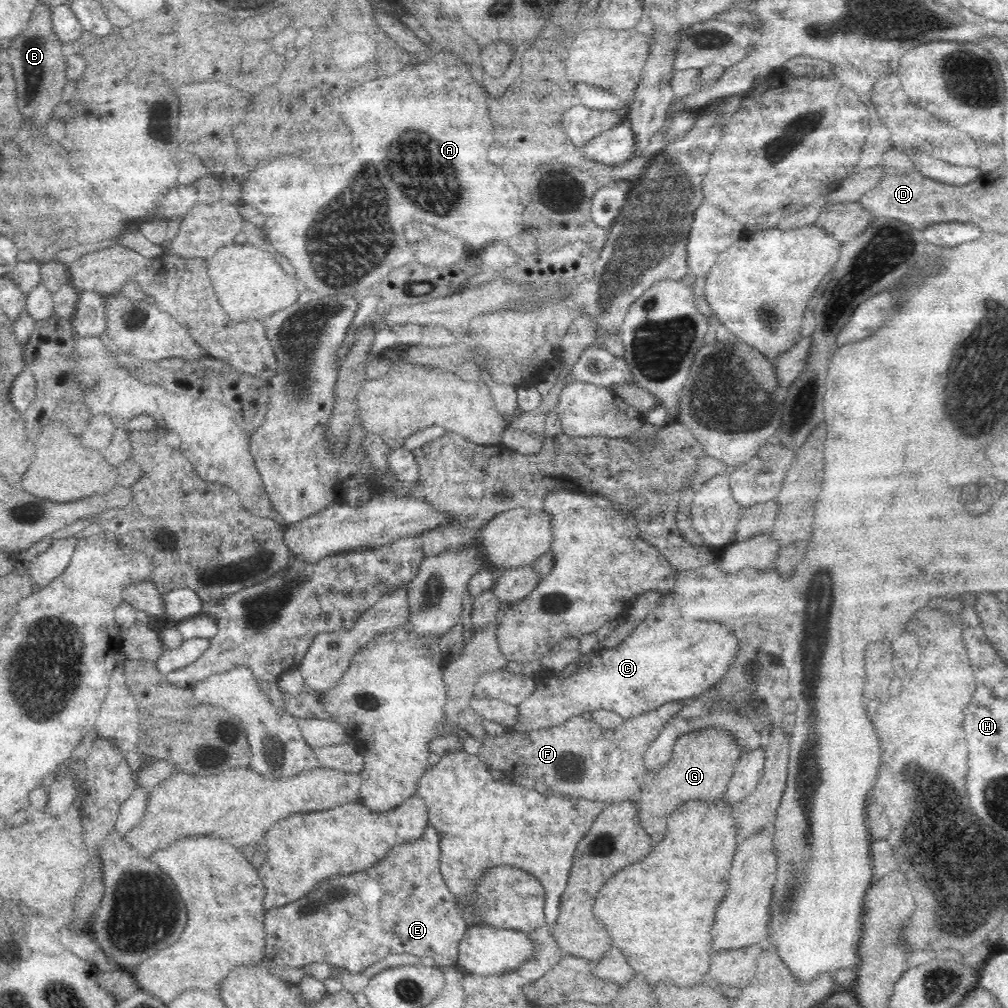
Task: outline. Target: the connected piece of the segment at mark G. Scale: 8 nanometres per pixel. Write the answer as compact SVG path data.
M708 728L708 730L684 734L676 742L672 760L658 770L652 786L648 788L648 792L644 792L648 796L642 796L638 802L638 818L644 830L650 834L652 844L658 844L660 838L664 838L668 816L680 804L688 800L702 800L712 804L726 792L726 784L732 778L732 774L724 774L724 772L734 772L734 764L743 752L726 732L727 730L719 728Z

